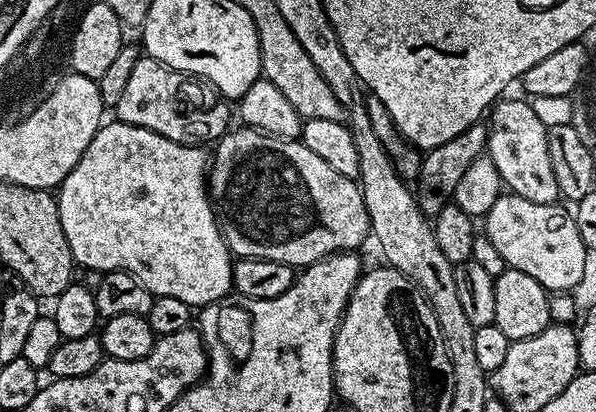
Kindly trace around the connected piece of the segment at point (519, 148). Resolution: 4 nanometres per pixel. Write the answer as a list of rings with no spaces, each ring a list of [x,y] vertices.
[[[510,97],[495,102],[489,111],[485,153],[496,164],[496,172],[500,172],[502,185],[509,193],[532,200],[532,204],[555,204],[560,198],[560,187],[546,135],[548,127],[540,124],[529,101]]]

